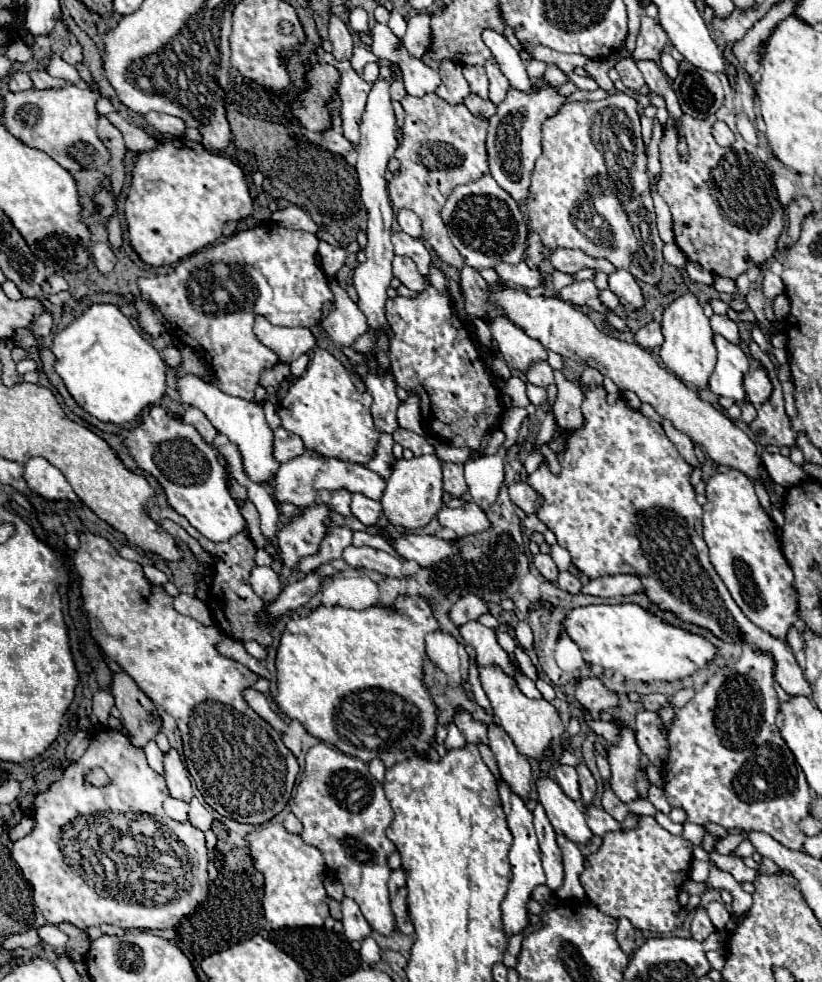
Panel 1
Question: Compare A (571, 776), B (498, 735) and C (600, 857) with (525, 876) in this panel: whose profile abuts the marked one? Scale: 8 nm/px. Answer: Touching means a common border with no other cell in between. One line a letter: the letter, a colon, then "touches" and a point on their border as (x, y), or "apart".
A: apart
B: touches (512, 790)
C: apart

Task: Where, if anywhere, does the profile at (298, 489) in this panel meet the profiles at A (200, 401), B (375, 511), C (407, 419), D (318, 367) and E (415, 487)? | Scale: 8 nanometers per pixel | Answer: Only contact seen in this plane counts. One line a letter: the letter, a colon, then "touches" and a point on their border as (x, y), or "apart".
A: touches (274, 474)
B: touches (366, 496)
C: apart
D: touches (342, 459)
E: touches (384, 489)

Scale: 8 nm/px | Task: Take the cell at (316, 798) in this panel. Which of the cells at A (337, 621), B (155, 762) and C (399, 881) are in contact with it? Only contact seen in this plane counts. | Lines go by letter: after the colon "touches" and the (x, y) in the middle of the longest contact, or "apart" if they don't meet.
A: touches (343, 752)
B: apart
C: touches (388, 884)

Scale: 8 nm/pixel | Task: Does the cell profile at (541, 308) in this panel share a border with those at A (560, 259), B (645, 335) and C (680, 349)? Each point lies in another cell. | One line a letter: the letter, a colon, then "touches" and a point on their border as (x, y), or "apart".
A: apart
B: touches (641, 346)
C: touches (681, 380)

